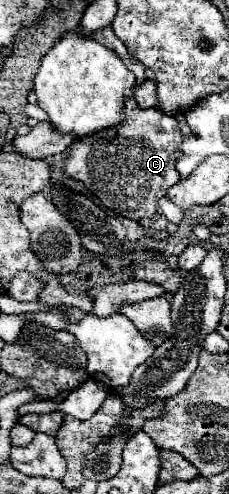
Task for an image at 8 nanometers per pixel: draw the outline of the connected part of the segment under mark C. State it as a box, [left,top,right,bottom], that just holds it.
[64,98,182,220]

